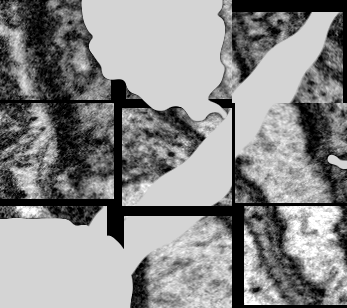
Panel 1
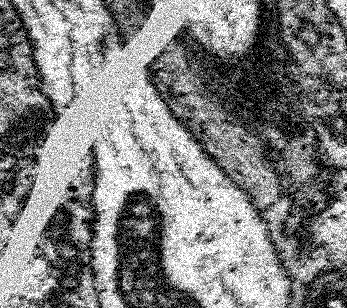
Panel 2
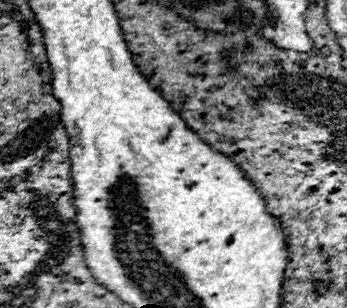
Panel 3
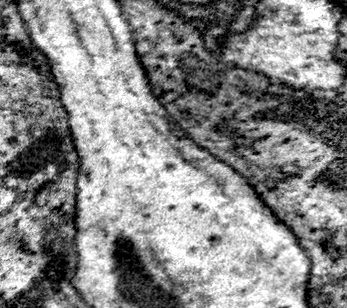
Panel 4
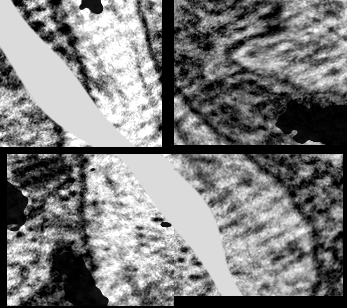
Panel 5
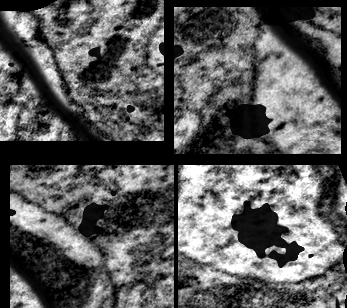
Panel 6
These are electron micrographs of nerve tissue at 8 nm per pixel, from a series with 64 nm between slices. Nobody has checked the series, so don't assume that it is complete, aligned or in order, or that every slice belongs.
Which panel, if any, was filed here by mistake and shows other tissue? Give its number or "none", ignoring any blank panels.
none

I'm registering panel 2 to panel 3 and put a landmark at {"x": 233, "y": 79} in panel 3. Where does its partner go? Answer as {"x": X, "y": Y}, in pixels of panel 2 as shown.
{"x": 257, "y": 113}

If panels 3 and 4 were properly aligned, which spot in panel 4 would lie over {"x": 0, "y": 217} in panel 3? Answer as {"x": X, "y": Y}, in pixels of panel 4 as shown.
{"x": 4, "y": 234}

